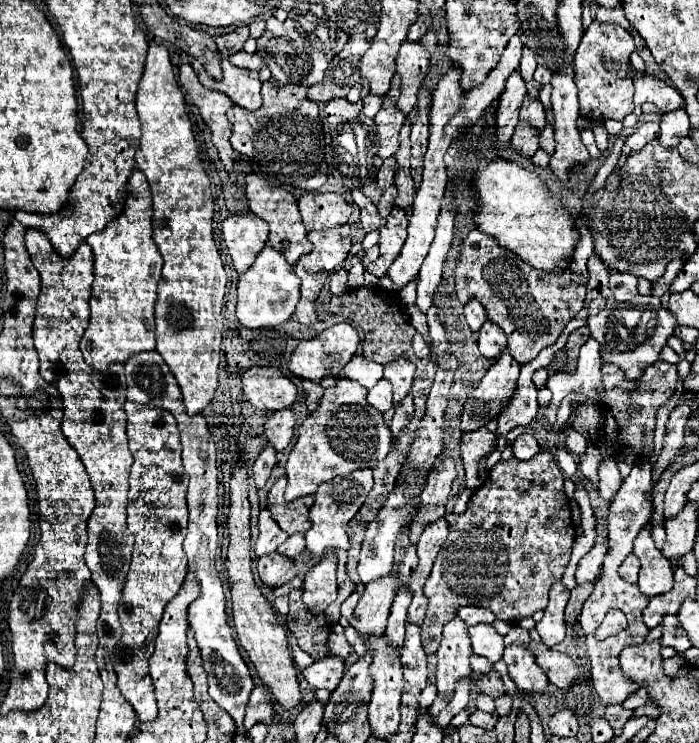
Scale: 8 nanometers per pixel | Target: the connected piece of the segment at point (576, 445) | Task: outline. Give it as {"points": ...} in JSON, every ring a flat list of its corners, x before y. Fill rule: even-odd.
{"points":[[565,428,565,430,561,432,561,436,563,436,565,446,567,446,567,450,569,450,571,454,575,454,575,456,583,456,583,454,585,454,585,450,587,450,587,440,585,440,579,432,575,432,573,428]]}

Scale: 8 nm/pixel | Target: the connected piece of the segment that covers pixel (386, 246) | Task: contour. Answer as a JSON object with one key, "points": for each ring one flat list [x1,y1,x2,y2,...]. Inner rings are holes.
{"points":[[393,208,391,210,391,216,387,218,387,224,379,228,379,234,381,234,381,240,379,240,379,248,381,248,381,254,375,262,371,262,367,266,367,270,381,278,387,274,389,270,389,264,399,256,403,244,405,244,405,238,407,238,407,214,403,208]]}

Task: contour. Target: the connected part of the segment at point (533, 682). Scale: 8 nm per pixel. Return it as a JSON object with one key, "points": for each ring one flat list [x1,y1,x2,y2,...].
{"points":[[511,644,505,648,503,662,507,664,509,678,523,692,543,694,549,690,549,680,541,666,535,662,535,656,529,648,521,644]]}

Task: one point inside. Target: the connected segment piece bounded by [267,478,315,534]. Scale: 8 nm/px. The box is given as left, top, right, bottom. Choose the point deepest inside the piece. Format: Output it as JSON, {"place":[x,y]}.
{"place":[293,517]}

